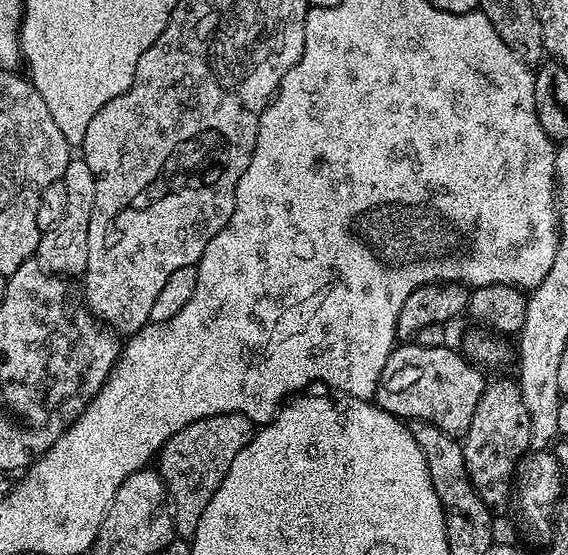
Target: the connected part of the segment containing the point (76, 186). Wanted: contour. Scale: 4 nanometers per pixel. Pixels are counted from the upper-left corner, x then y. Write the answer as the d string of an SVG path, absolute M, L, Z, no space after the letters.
M73 156L69 159L61 181L67 188L67 205L59 224L42 233L35 258L54 274L81 276L87 264L87 232L91 228L91 212L95 208L95 176L91 168L87 168L84 157Z

